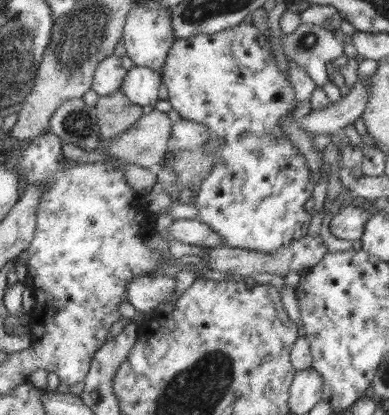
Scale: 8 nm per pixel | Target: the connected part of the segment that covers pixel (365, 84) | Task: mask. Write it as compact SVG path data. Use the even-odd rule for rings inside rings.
M360 78L353 89L336 103L322 110L312 109L300 123L306 135L339 134L362 117L369 96L369 78Z

